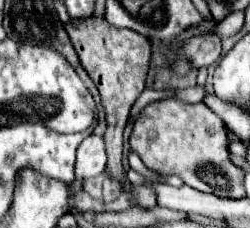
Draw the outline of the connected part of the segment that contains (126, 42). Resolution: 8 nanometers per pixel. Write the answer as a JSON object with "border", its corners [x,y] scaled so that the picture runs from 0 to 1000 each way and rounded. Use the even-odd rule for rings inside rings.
{"border":[[[412,79],[300,88],[300,105],[260,114],[260,132],[276,140],[276,167],[284,167],[284,184],[292,184],[292,202],[316,237],[324,281],[340,289],[348,325],[364,333],[364,351],[396,386],[396,412],[404,412],[404,439],[412,439],[412,465],[420,465],[420,518],[428,518],[428,544],[436,544],[428,579],[412,588],[420,658],[428,658],[428,754],[444,763],[452,789],[468,789],[492,825],[508,825],[516,877],[540,904],[612,912],[628,895],[620,851],[604,842],[604,825],[524,807],[516,781],[500,772],[492,702],[484,702],[492,553],[508,535],[524,465],[540,456],[556,412],[580,395],[580,342],[588,342],[588,316],[596,316],[596,246],[604,246],[596,175],[580,158],[532,140],[532,132],[460,123]]]}

